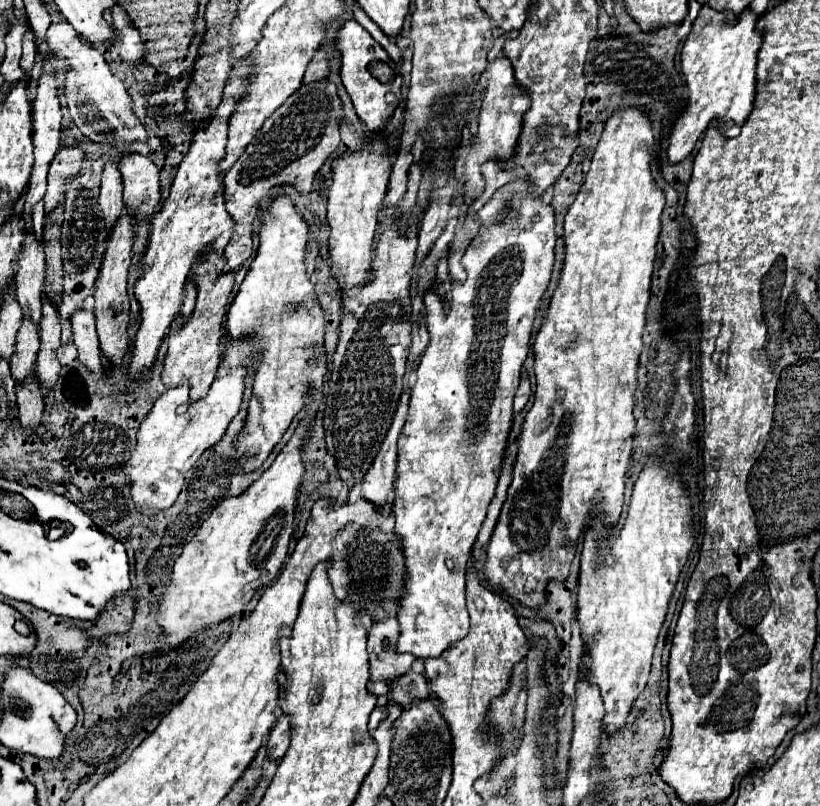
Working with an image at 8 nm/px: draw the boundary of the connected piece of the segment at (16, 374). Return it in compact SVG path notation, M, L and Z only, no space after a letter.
M25 320L19 328L15 352L9 362L11 376L13 376L13 380L17 380L17 384L21 384L27 376L31 376L35 372L37 354L39 354L39 334L35 330L35 324Z

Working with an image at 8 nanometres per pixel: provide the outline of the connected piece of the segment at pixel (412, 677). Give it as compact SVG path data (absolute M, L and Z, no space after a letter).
M413 670L407 672L407 676L401 676L395 682L395 694L397 700L409 708L413 698L429 698L429 690L427 690L427 680L421 674L415 674Z

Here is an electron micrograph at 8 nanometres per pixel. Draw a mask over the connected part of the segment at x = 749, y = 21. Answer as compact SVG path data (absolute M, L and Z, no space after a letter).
M703 4L699 10L699 16L693 22L693 28L687 36L687 40L683 42L683 50L681 50L681 66L683 66L683 74L687 78L687 86L689 86L689 106L683 112L683 116L675 122L673 130L671 130L671 138L669 138L669 162L681 162L687 154L691 154L691 150L695 148L699 136L705 132L705 128L713 122L713 118L717 120L733 120L735 128L727 130L725 136L739 136L739 128L745 122L745 118L749 116L749 112L753 110L753 100L755 100L755 70L757 70L757 52L763 44L763 32L757 30L757 14L747 6L735 22L735 14L733 12L717 12L713 10L709 4Z

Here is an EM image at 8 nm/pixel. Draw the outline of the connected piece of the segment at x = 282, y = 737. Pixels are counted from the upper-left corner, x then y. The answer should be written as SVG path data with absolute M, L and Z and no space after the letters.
M281 714L281 716L277 718L277 724L275 724L275 728L271 730L271 736L269 736L269 742L267 742L269 758L271 758L271 760L283 758L283 754L287 752L287 744L291 742L289 736L291 736L291 716Z

